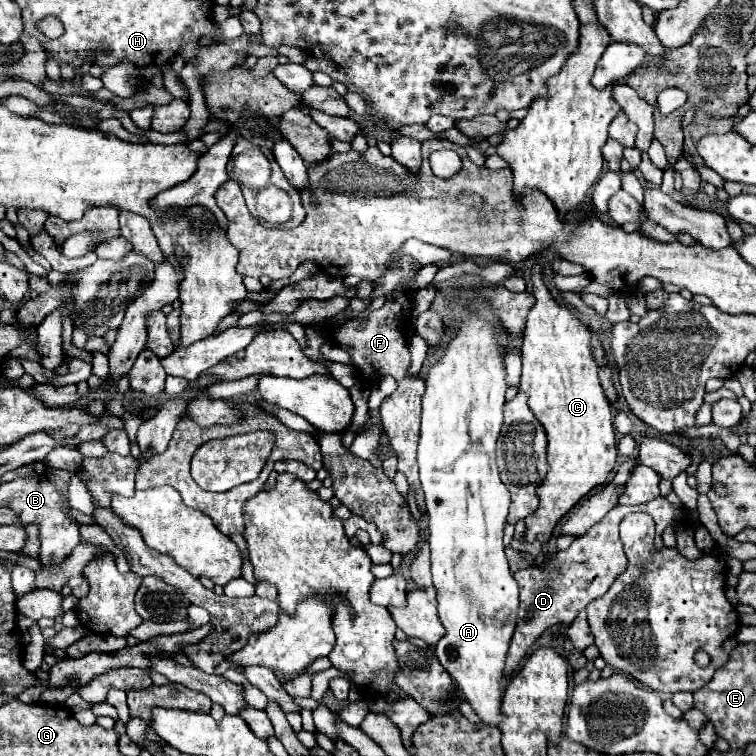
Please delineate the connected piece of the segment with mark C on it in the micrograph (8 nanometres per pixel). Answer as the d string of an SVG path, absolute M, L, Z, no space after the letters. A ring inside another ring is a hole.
M536 264L532 268L532 284L534 284L534 298L536 304L532 306L524 330L524 342L522 342L522 380L520 380L520 392L528 396L528 406L544 426L546 438L548 438L548 474L544 478L544 484L538 486L536 494L540 498L540 506L534 514L526 518L526 542L538 540L540 544L546 544L552 536L554 526L566 512L576 506L592 488L606 484L608 474L612 472L616 464L616 434L614 434L614 422L610 404L604 396L604 390L598 380L598 364L592 358L590 340L592 332L586 328L574 310L564 308L556 304L546 290L542 282L542 268Z

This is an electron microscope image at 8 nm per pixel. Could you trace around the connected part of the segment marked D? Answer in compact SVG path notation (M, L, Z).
M656 498L648 504L640 506L614 506L598 524L594 524L584 536L576 538L572 546L564 552L558 552L552 562L548 562L544 568L524 568L514 574L518 586L520 586L520 612L518 612L518 624L516 632L510 642L510 650L506 656L504 676L512 676L518 668L522 658L528 654L530 646L540 638L540 634L554 626L554 624L572 624L576 616L596 598L604 596L612 582L627 568L628 560L624 552L622 540L618 536L618 524L622 518L630 512L646 512L656 522L656 548L662 548L662 532L672 526L686 524L686 510L672 506L666 498Z

